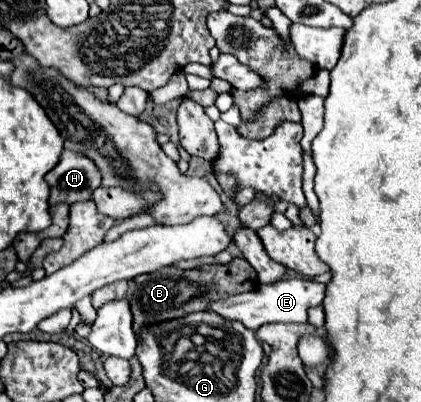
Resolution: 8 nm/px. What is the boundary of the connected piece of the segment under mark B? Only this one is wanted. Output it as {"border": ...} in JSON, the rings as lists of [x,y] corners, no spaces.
{"border":[[[234,257],[226,265],[202,265],[194,269],[178,269],[178,267],[164,267],[156,273],[140,275],[134,279],[132,295],[132,315],[134,315],[134,329],[146,323],[158,323],[166,319],[184,317],[194,311],[204,311],[212,301],[232,297],[236,293],[254,291],[256,289],[256,271],[252,265],[240,257]]]}

